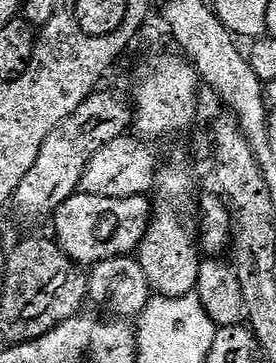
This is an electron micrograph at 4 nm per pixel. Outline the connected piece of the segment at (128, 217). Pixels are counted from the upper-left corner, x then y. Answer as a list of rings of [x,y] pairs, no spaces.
[[[76,192],[52,214],[55,240],[62,251],[82,267],[92,267],[113,257],[127,257],[138,252],[149,229],[151,205],[148,196],[107,199],[99,195]]]

